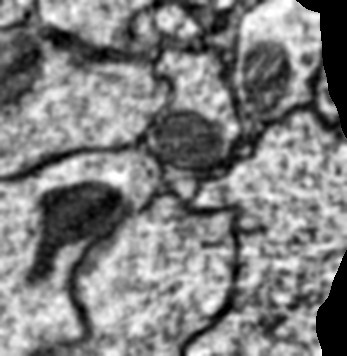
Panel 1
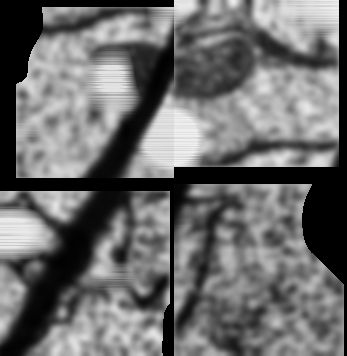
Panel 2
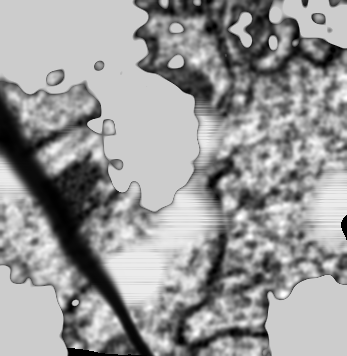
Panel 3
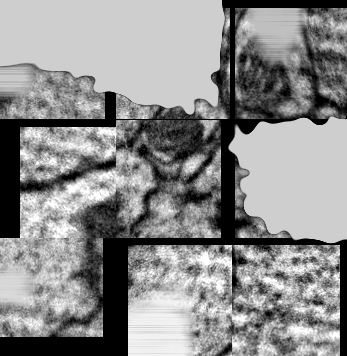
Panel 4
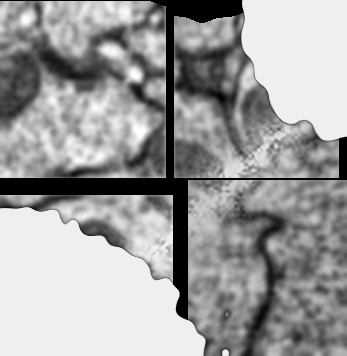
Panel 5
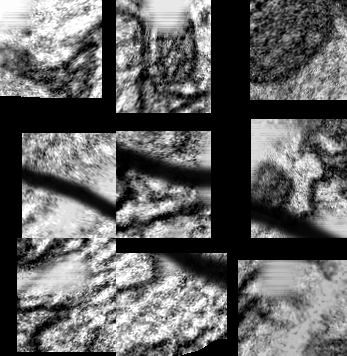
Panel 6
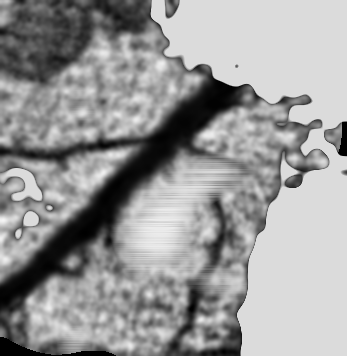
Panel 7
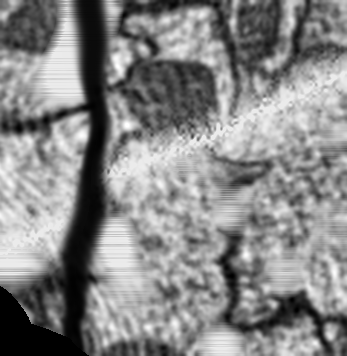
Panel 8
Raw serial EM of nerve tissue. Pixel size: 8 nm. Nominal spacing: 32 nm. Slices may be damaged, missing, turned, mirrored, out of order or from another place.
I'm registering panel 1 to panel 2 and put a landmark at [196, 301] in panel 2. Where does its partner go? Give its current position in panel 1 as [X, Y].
[236, 295]

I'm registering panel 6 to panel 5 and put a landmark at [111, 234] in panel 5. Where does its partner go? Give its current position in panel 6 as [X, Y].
[281, 180]

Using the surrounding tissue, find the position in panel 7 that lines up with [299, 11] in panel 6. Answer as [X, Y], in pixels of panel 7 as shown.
[52, 18]

